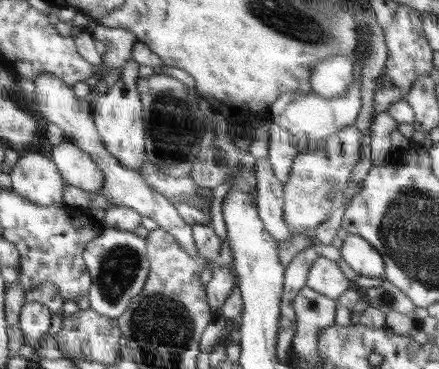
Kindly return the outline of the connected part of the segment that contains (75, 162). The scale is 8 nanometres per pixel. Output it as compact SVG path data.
M69 140L52 146L51 160L67 185L89 194L95 194L102 187L103 171L92 161L89 153Z

